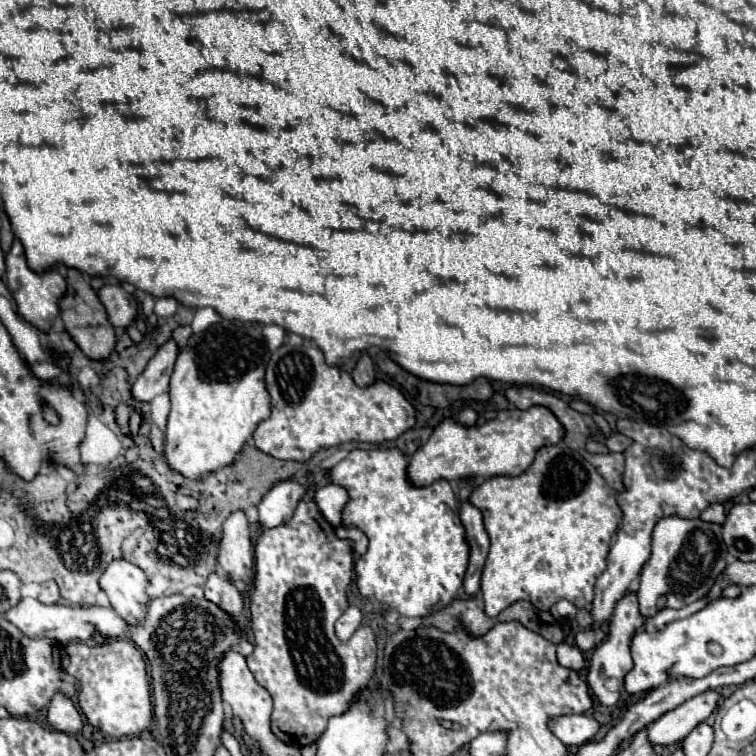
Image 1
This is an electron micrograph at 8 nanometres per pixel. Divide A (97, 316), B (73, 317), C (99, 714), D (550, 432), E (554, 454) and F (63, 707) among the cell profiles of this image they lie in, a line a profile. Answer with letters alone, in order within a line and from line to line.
A B
C
D
E
F

